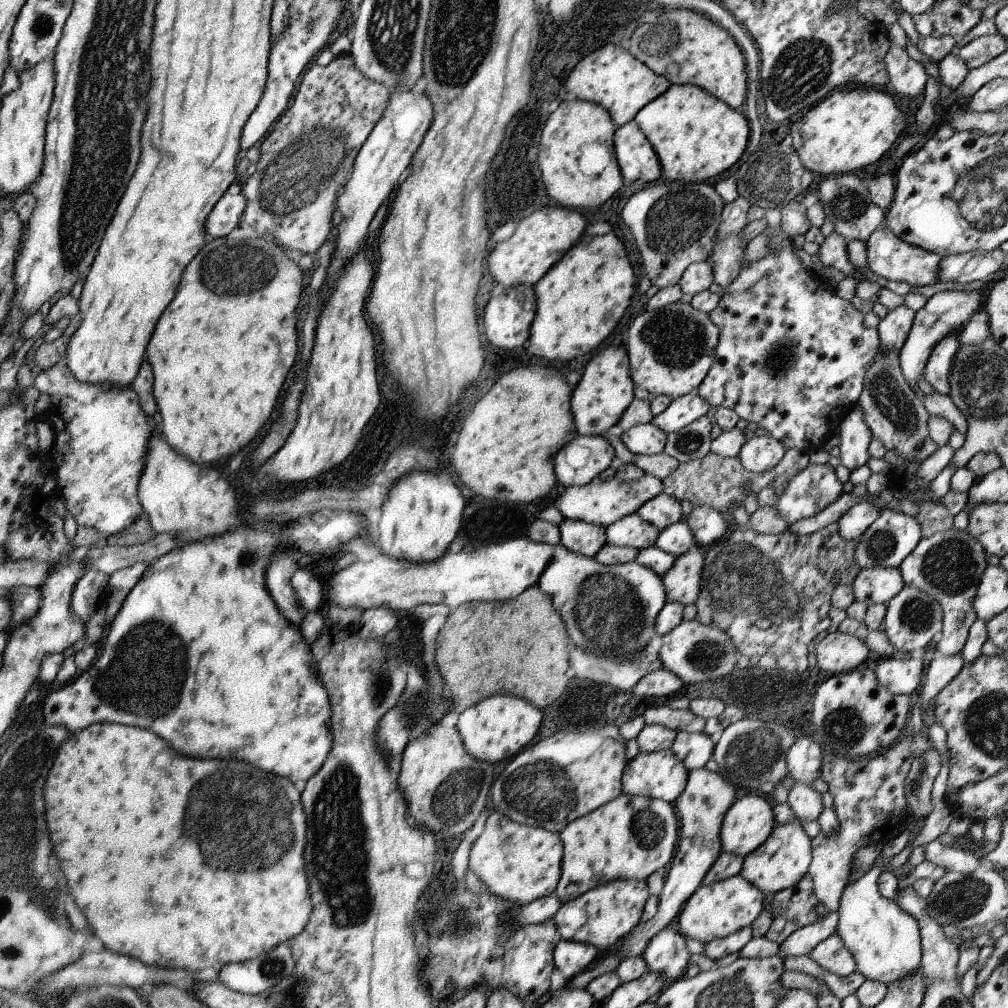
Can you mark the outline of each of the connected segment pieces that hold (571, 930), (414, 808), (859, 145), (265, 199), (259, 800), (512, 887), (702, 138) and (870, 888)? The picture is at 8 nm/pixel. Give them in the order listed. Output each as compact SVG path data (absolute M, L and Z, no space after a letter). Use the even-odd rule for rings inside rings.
M621 879L596 886L575 900L562 903L553 924L563 941L593 945L599 951L613 951L641 922L650 894L646 881Z
M440 721L434 723L427 731L413 735L401 755L398 784L404 790L414 822L448 836L467 833L482 808L487 806L486 800L494 782L492 764L472 760L472 756L465 750L457 728L442 726Z
M852 86L831 92L826 99L804 114L798 130L790 135L790 146L798 154L802 165L816 176L861 173L866 166L874 164L892 148L906 127L906 117L896 106L892 95L883 88Z
M350 54L336 57L325 67L316 63L308 66L308 69L304 73L303 81L300 82L299 89L296 90L292 106L289 106L287 113L283 114L283 117L279 121L276 121L276 126L273 126L272 132L264 137L264 142L261 142L258 147L260 149L260 160L256 166L256 171L247 179L246 185L241 190L247 202L242 219L250 224L258 234L275 238L276 242L279 242L282 246L286 246L286 248L290 248L292 252L302 252L303 255L314 254L326 242L328 234L332 230L335 230L335 212L337 210L335 203L338 195L343 190L347 180L352 176L355 157L359 153L363 142L382 118L384 110L388 108L388 102L390 102L388 88L384 84L368 80L368 77L364 76L360 72L359 67L355 65L355 60L352 59Z
M106 723L88 726L87 729L82 730L80 734L74 734L60 746L60 752L56 756L56 762L54 762L48 782L46 782L46 796L50 796L48 806L46 806L48 830L50 830L54 854L60 862L62 872L66 874L68 890L72 890L72 894L76 894L76 906L82 910L88 924L94 928L92 934L104 943L104 947L108 951L138 958L139 962L150 967L160 966L161 969L175 969L174 966L176 966L178 970L184 969L192 974L205 968L213 968L220 973L224 966L256 959L263 953L275 949L281 943L287 943L292 938L298 937L311 921L314 908L311 902L310 880L308 880L306 868L304 868L306 866L304 864L306 814L300 804L300 792L294 788L292 782L288 782L288 778L278 778L274 774L266 774L264 770L258 770L258 768L254 768L246 762L238 762L238 760L230 760L226 764L226 760L192 760L192 758L184 758L180 754L176 756L174 750L154 732L117 723ZM282 842L292 844L292 846L288 846L290 850L284 852L284 856L282 856L282 846L284 846Z
M494 812L484 832L472 844L469 870L474 872L488 893L522 907L534 900L555 893L561 878L563 845L558 833L531 825L520 825Z
M671 85L664 94L644 106L636 114L635 121L660 158L662 176L672 182L705 183L710 178L716 178L740 160L749 140L749 127L744 113L730 108L695 85Z
M882 855L856 882L849 882L839 901L837 936L852 954L857 972L864 979L881 981L888 986L921 969L921 937L918 924L893 899L879 892L878 881L886 864Z

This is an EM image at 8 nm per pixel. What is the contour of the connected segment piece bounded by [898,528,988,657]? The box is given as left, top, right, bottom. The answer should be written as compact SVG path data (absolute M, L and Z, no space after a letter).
M955 528L949 532L934 534L929 538L922 538L916 549L908 554L899 565L899 572L907 586L926 592L932 596L943 611L942 638L937 647L937 654L944 657L961 654L969 636L971 625L977 620L973 599L977 594L980 580L988 566L986 553L980 542L967 531Z

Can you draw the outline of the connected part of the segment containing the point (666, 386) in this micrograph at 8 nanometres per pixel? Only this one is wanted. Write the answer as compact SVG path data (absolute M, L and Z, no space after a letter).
M679 301L640 314L632 322L632 328L628 328L626 340L634 385L648 390L651 397L662 395L674 399L694 392L714 363L718 342L719 329L708 314L695 310L691 304Z

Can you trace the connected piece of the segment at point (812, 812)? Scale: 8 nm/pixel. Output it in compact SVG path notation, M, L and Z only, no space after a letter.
M797 781L788 794L787 804L794 812L795 819L802 825L817 820L824 809L822 796L810 785Z

